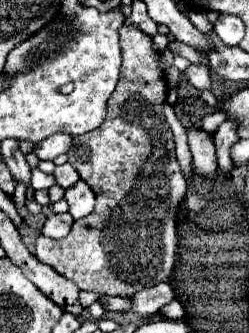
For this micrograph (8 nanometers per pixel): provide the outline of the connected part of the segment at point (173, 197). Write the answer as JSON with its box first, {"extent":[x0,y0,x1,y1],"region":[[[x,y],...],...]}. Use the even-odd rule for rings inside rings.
{"extent":[36,25,188,297],"region":[[[132,25],[120,27],[120,47],[122,73],[116,91],[108,99],[108,113],[104,123],[88,135],[72,137],[72,147],[68,149],[68,161],[76,167],[80,179],[84,179],[96,193],[96,207],[88,217],[74,221],[70,235],[64,239],[56,241],[46,235],[36,239],[36,257],[42,263],[74,281],[76,287],[108,297],[132,297],[142,289],[170,279],[180,239],[178,211],[188,189],[174,155],[172,131],[162,115],[166,75],[158,67],[158,51],[152,47],[152,39]]]}

